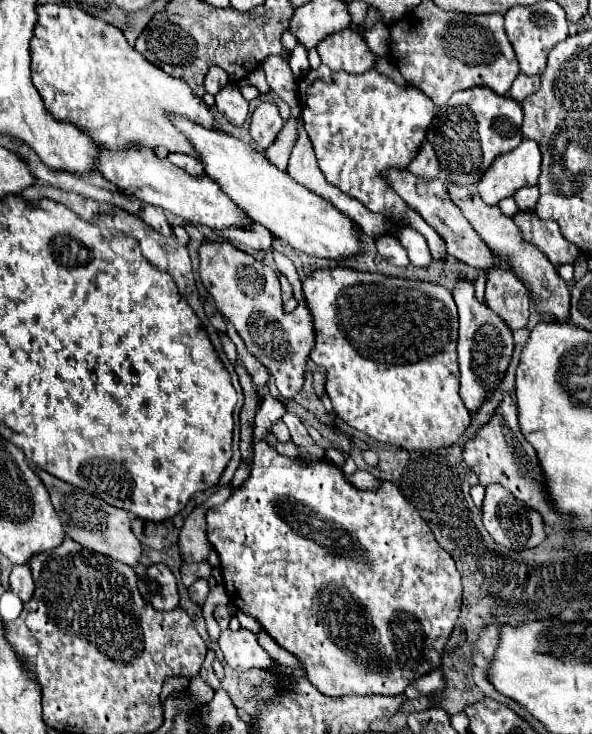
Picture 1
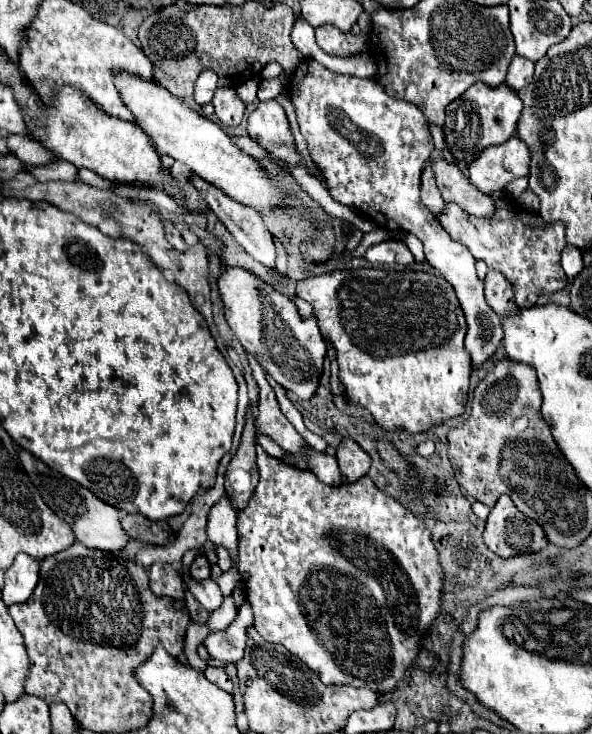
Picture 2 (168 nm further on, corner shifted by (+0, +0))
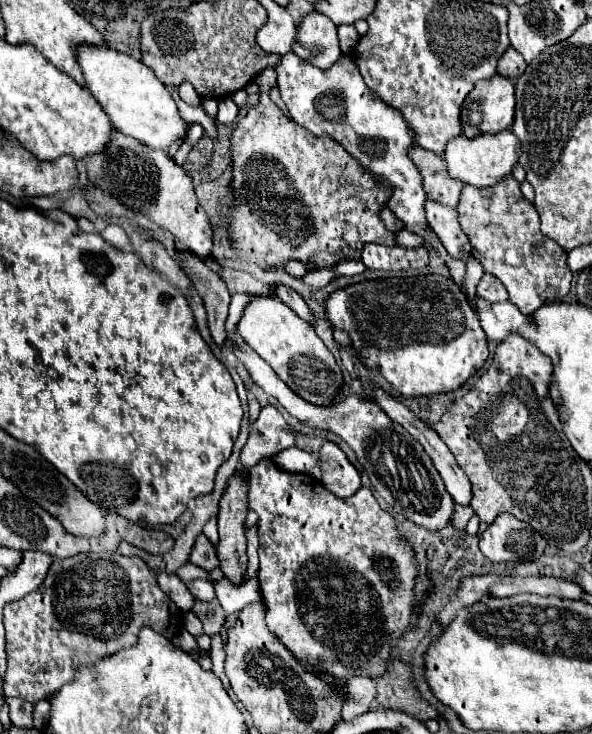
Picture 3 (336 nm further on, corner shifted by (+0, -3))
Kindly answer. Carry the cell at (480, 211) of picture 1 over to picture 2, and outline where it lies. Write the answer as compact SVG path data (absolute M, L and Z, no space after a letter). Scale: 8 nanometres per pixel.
M431 156L429 158L433 174L435 174L435 184L443 194L445 202L455 202L459 204L465 212L475 214L475 216L491 216L493 214L493 200L483 194L479 188L475 188L455 164L443 160L441 156Z

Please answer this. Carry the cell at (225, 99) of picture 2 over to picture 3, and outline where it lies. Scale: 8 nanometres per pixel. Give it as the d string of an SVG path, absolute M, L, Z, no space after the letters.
M219 99L219 111L217 111L217 123L231 125L239 115L239 107L233 103L233 99Z

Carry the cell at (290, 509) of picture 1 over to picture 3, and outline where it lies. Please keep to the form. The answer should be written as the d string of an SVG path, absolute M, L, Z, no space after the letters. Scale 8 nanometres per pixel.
M261 459L253 471L249 471L249 507L259 515L259 559L261 559L261 569L259 569L259 585L261 585L261 597L265 605L265 625L269 631L285 645L291 649L291 653L307 665L313 673L325 671L333 675L335 679L343 679L347 683L351 677L371 677L377 679L385 675L387 663L391 649L395 647L397 639L409 629L411 617L415 611L415 597L413 597L413 585L417 583L417 561L413 555L413 547L407 539L401 539L397 531L397 521L379 507L375 495L371 493L369 487L361 487L353 497L341 499L335 497L331 491L327 491L317 479L305 473L287 473L281 471L271 459Z

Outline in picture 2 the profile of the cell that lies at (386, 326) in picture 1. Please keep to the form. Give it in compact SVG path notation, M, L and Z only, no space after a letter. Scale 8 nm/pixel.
M335 270L335 272L327 272L321 276L311 276L307 280L297 282L297 296L307 300L309 304L313 304L313 310L319 318L319 328L321 334L327 336L335 350L337 350L337 362L339 362L339 370L341 370L341 380L345 384L349 402L353 404L361 404L365 406L371 416L375 418L377 424L381 424L385 430L399 430L403 428L409 434L417 434L417 432L425 432L433 426L437 426L443 420L449 420L453 416L463 414L465 402L467 402L467 390L469 390L469 376L471 376L471 356L465 350L465 334L467 334L467 322L465 322L465 314L463 308L455 296L453 286L435 272L387 272L387 270Z

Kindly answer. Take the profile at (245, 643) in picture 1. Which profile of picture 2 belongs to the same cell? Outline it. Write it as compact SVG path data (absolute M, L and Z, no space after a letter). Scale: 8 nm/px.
M245 600L245 604L239 608L239 614L235 622L223 630L223 632L211 632L205 638L205 646L213 658L225 660L235 664L241 660L245 652L245 640L247 640L247 626L253 624L253 610L251 604Z

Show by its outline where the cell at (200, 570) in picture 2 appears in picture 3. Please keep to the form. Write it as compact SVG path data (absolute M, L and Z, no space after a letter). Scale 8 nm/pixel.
M199 535L197 543L193 545L193 551L189 555L189 563L205 569L205 571L213 571L215 567L219 567L219 559L215 555L213 545L207 541L205 535Z

